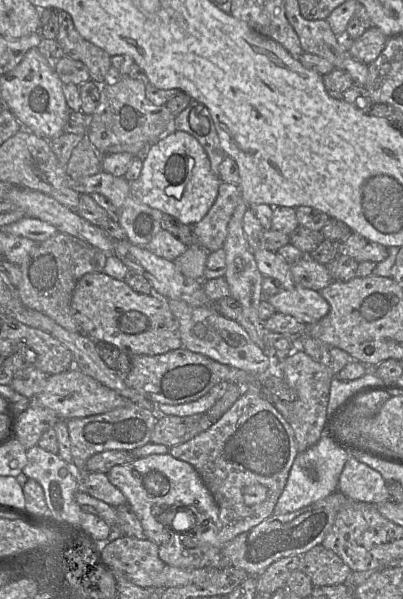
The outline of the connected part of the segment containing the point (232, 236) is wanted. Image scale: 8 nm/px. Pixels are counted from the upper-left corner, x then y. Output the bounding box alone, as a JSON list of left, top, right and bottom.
[222,199,266,350]

